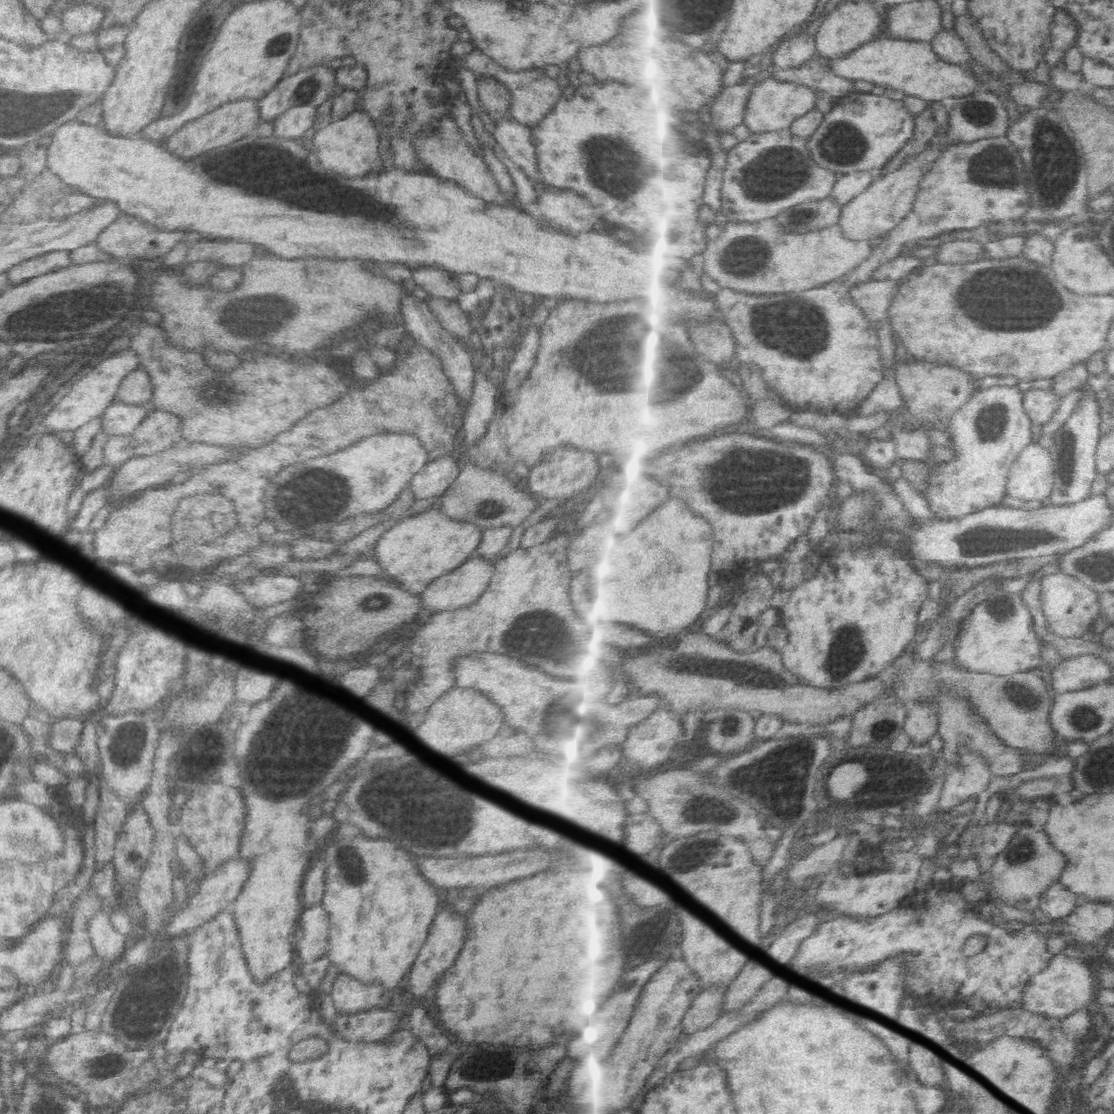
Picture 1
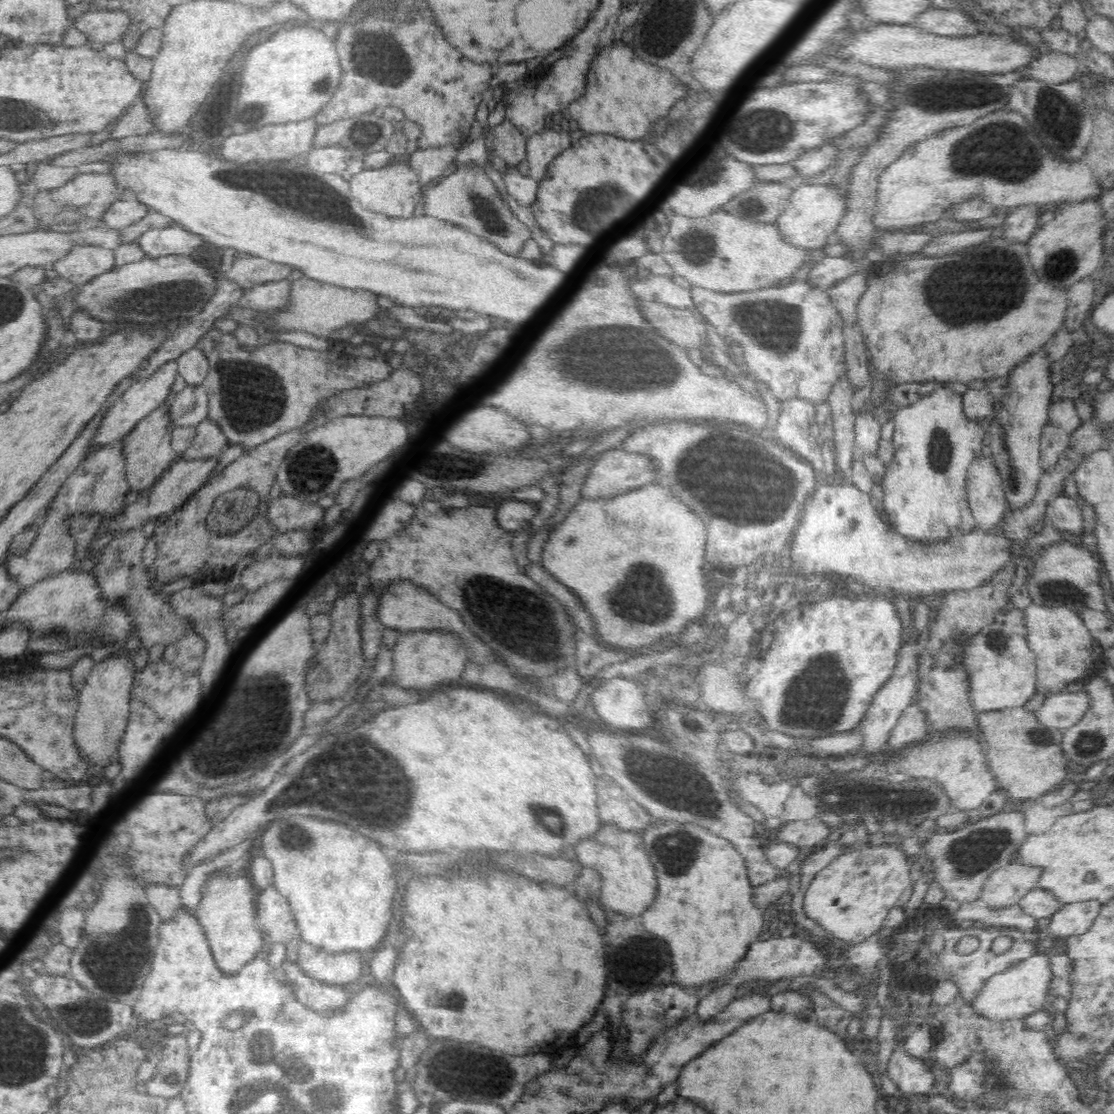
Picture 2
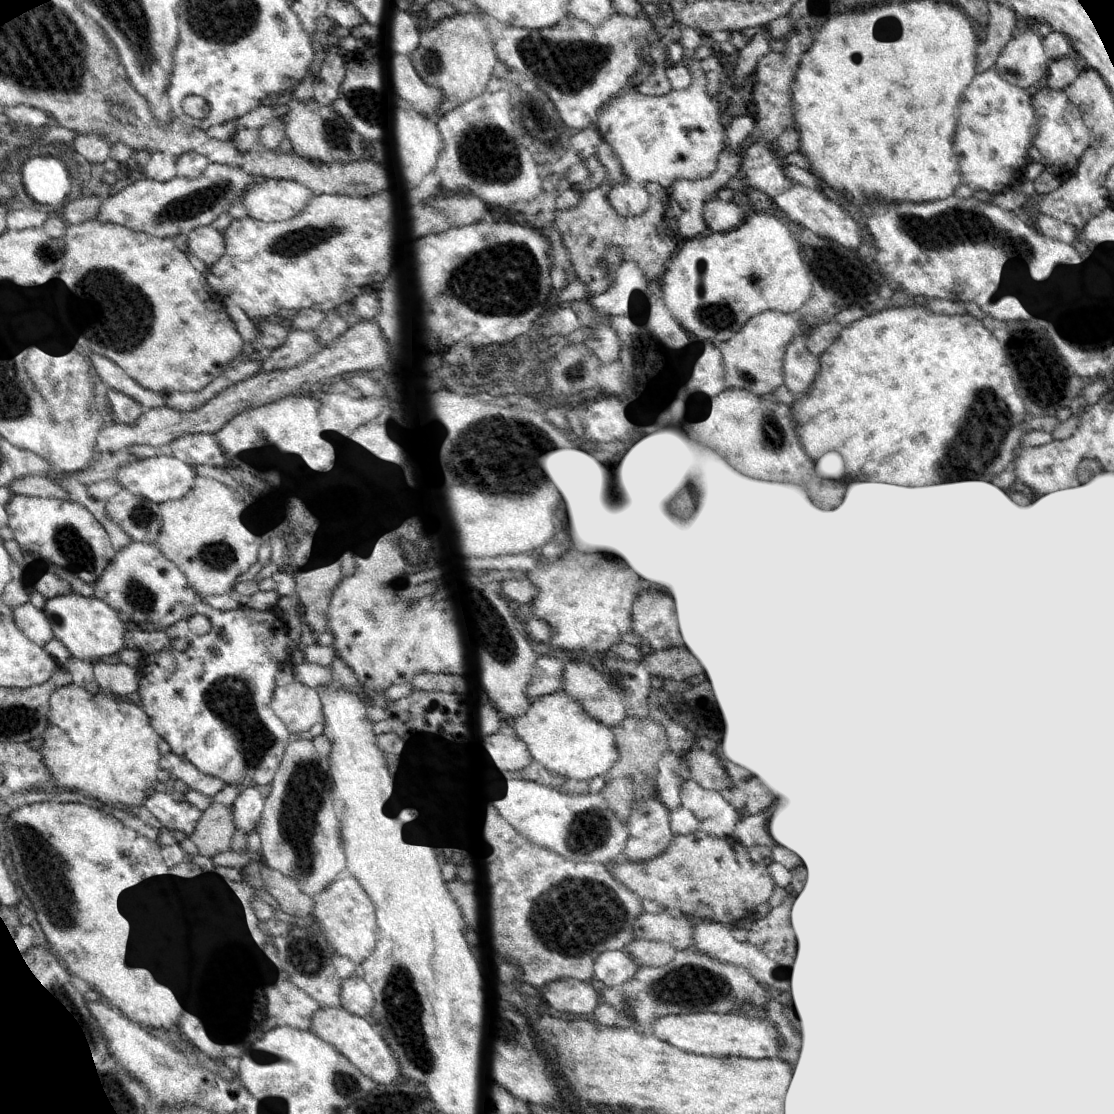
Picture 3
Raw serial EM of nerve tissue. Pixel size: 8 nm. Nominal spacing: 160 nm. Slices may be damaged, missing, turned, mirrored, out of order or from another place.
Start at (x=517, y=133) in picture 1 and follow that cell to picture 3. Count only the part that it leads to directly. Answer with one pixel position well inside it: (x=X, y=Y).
(x=247, y=811)

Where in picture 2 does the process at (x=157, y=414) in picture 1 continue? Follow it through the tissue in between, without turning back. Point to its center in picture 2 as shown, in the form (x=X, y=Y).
(x=208, y=443)

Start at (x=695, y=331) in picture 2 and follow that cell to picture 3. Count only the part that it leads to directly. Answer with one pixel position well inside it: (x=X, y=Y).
(x=317, y=580)

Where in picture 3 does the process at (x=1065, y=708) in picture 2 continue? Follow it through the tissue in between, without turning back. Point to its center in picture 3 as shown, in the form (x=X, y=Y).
(x=405, y=76)

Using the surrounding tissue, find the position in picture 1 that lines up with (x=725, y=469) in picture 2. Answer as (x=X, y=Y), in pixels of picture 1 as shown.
(x=727, y=473)

